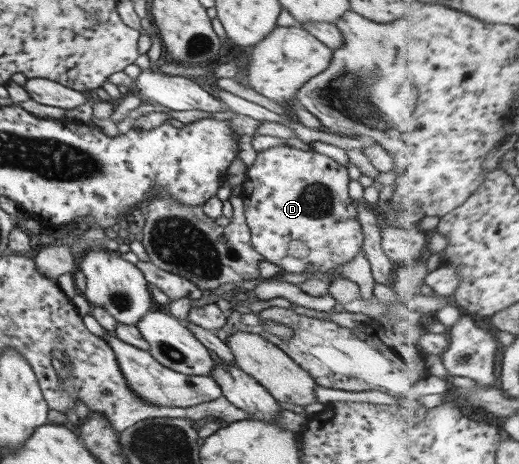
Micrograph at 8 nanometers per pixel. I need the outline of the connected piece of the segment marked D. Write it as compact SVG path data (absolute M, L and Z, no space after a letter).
M282 145L260 151L256 155L254 162L248 168L246 167L245 174L242 188L236 198L240 198L243 203L243 216L249 229L250 243L252 244L252 248L262 256L262 259L280 267L281 273L335 273L335 269L338 269L338 264L352 259L356 255L356 252L360 250L363 237L360 231L360 224L356 220L356 203L348 197L346 189L349 181L346 167L339 165L336 161L330 159L330 157L326 157L326 155L316 153L312 149L310 151L302 151L302 149Z

